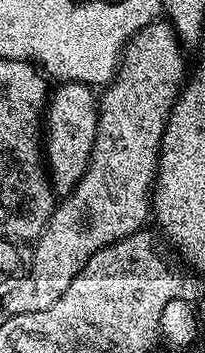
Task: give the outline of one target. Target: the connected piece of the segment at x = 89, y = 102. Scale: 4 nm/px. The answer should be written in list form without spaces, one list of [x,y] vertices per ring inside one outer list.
[[[65,81],[51,90],[42,122],[42,148],[46,154],[46,168],[52,187],[57,194],[71,193],[82,179],[90,163],[94,139],[98,135],[99,114],[98,97],[93,86],[83,85],[81,81]]]

